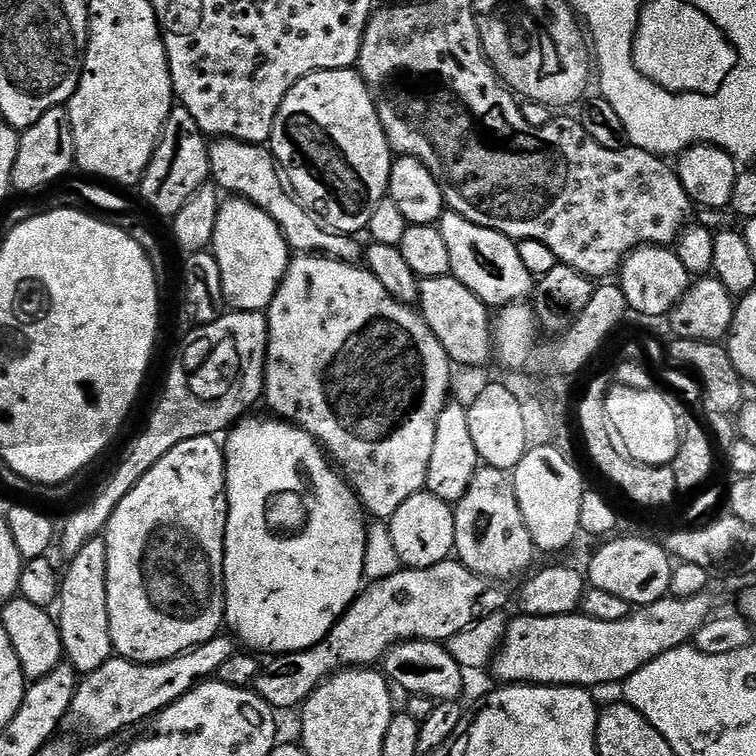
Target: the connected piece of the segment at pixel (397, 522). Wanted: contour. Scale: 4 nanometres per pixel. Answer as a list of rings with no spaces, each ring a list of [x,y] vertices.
[[[425,490],[406,498],[406,502],[398,506],[390,521],[390,531],[395,550],[405,569],[429,568],[453,555],[456,547],[456,513],[449,501]]]

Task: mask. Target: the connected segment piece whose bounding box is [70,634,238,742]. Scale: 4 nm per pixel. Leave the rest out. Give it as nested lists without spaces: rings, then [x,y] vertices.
[[[221,634],[198,645],[191,652],[163,660],[160,664],[135,664],[133,660],[123,658],[107,660],[98,666],[98,670],[87,673],[77,683],[72,693],[71,719],[76,719],[77,726],[89,732],[93,741],[107,741],[107,736],[116,736],[123,728],[132,728],[143,720],[151,721],[174,701],[191,692],[197,684],[213,677],[222,662],[237,655],[237,652],[237,645],[227,635]]]

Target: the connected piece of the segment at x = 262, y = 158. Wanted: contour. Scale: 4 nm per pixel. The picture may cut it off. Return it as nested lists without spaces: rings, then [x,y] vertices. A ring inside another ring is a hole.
[[[216,138],[208,149],[210,176],[225,193],[257,204],[272,217],[272,221],[284,233],[289,249],[300,254],[323,254],[334,260],[344,260],[348,264],[357,263],[362,256],[362,246],[355,235],[341,234],[322,226],[321,221],[289,189],[282,179],[271,151],[259,144],[243,144],[241,140]],[[285,188],[285,189],[284,189]],[[228,191],[228,192],[227,192]]]

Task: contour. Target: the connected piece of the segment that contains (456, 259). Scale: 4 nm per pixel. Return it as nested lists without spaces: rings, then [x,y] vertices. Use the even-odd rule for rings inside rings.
[[[445,211],[438,221],[442,238],[450,249],[451,275],[456,277],[462,286],[470,289],[483,304],[499,310],[509,304],[524,302],[534,292],[534,276],[519,252],[517,241],[504,236],[498,230],[478,226],[456,212]]]

